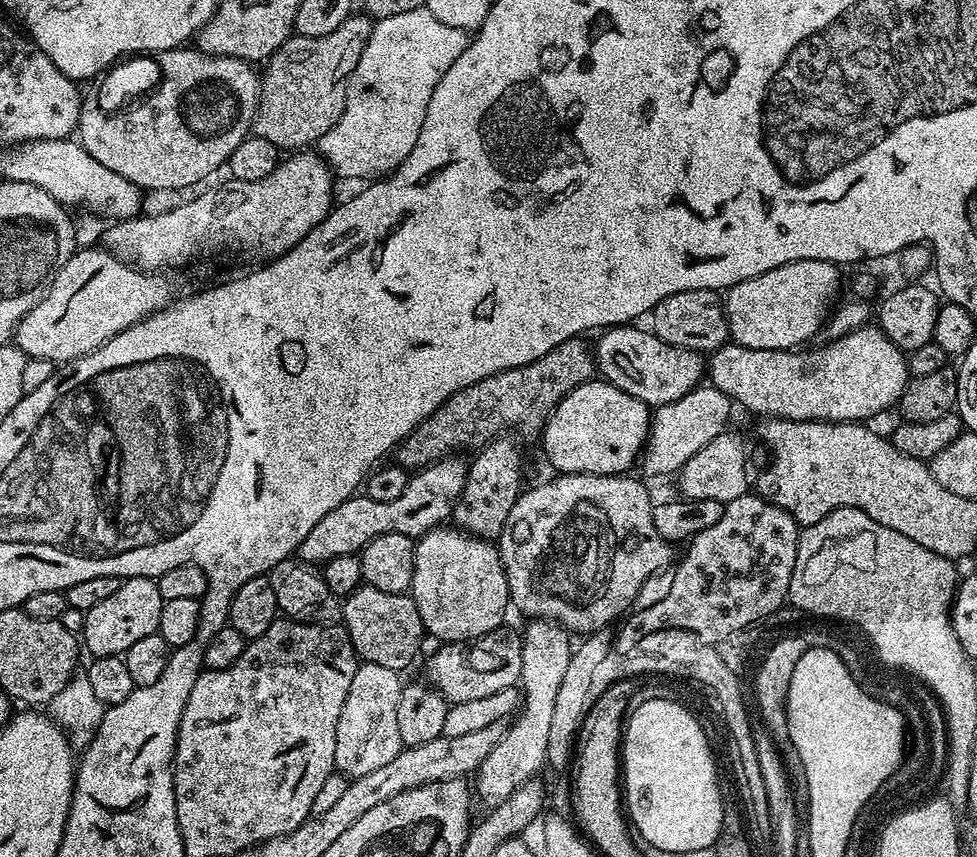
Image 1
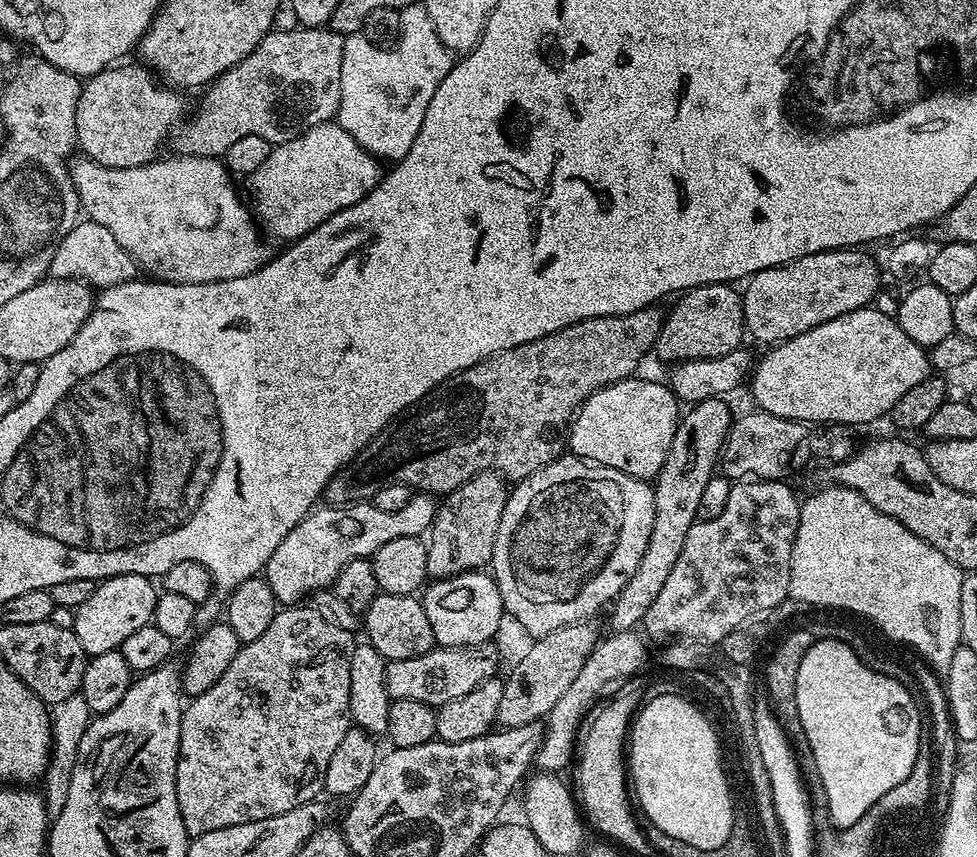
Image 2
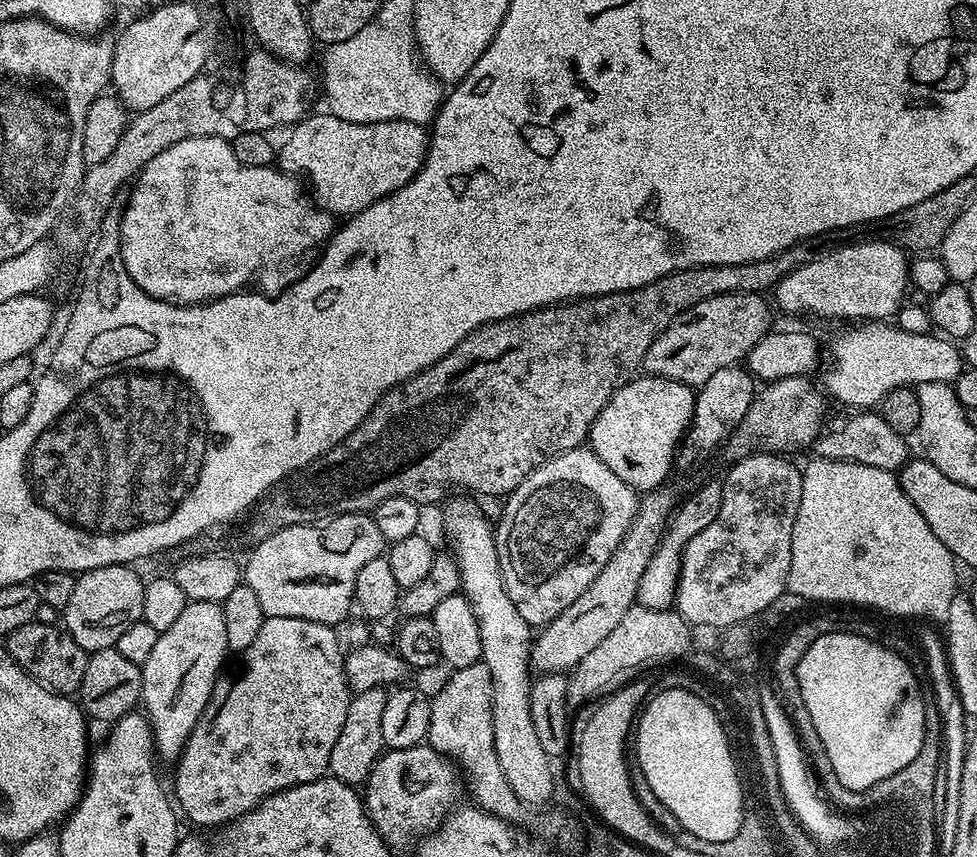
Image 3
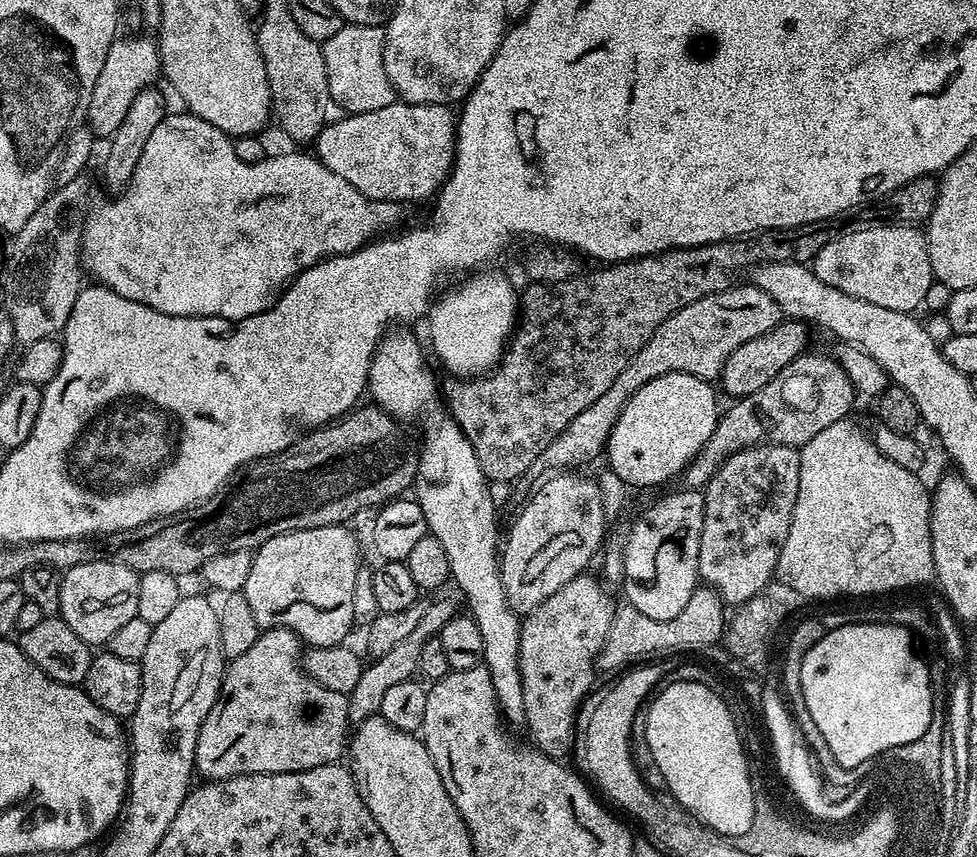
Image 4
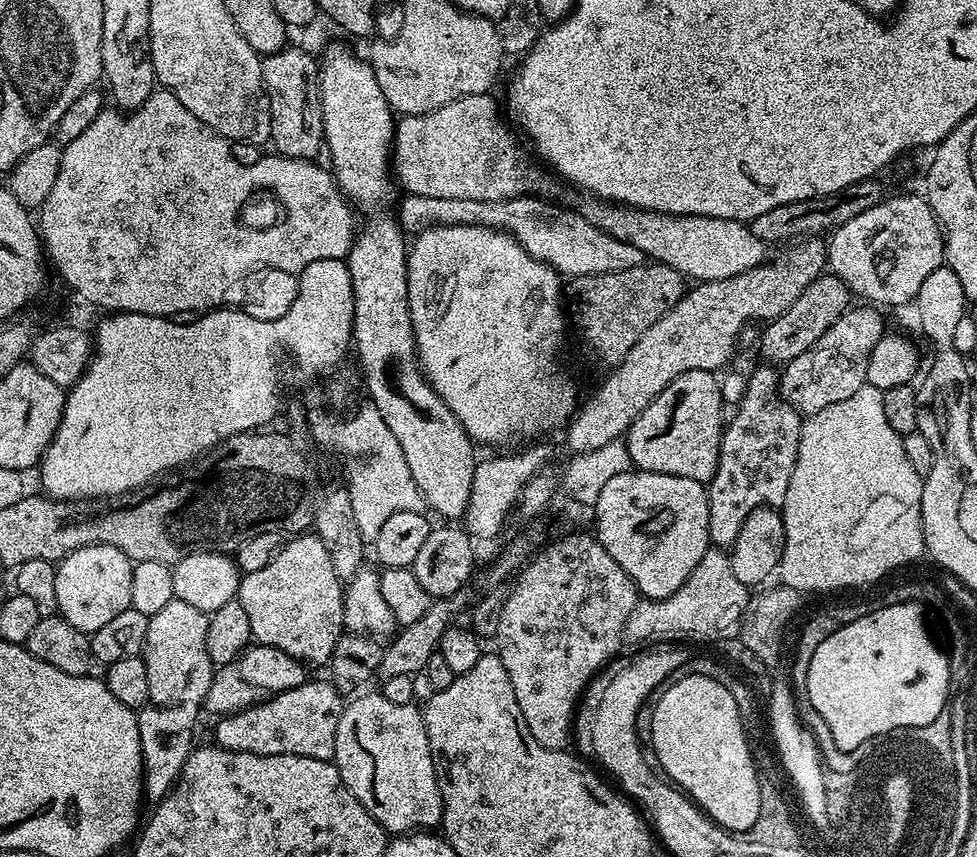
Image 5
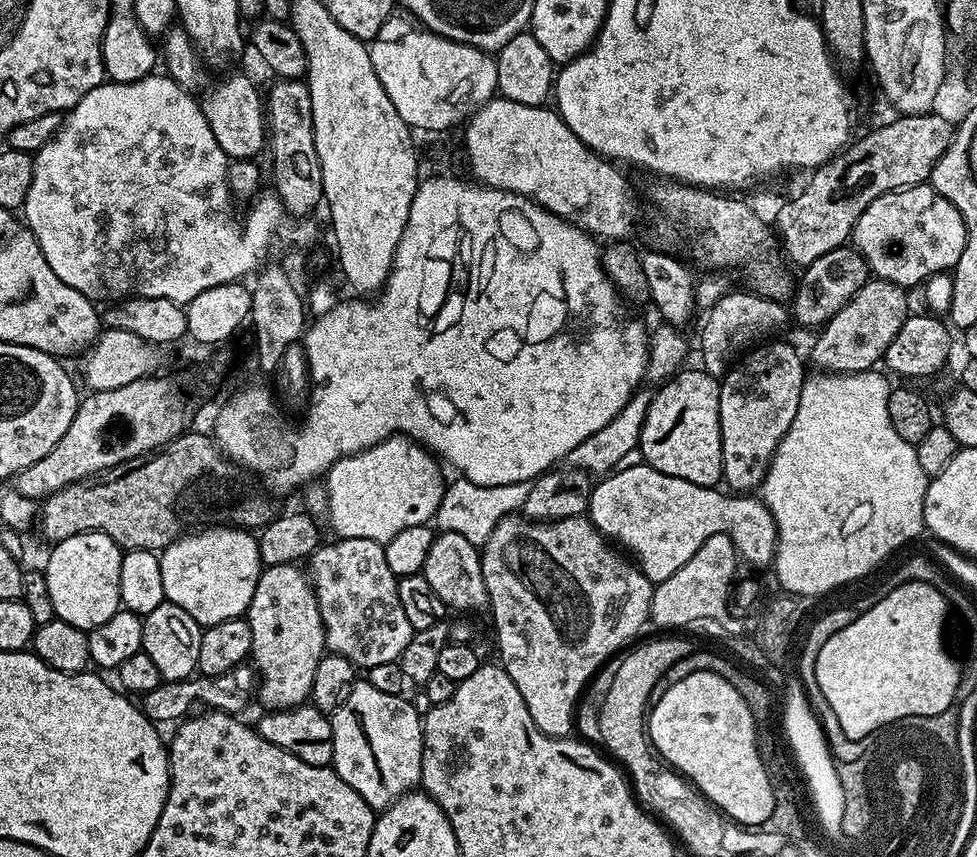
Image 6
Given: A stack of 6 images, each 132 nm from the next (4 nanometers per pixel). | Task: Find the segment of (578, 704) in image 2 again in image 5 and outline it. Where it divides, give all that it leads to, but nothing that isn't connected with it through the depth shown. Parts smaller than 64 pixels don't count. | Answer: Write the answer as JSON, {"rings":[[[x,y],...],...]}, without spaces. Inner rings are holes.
{"rings":[[[712,546],[706,554],[702,554],[702,562],[694,566],[690,578],[686,578],[686,582],[682,582],[682,586],[678,586],[674,594],[670,594],[664,600],[637,599],[624,627],[624,640],[628,642],[633,640],[636,646],[640,646],[645,642],[693,642],[692,640],[719,642],[724,639],[734,639],[740,635],[740,621],[744,618],[744,610],[748,606],[749,599],[749,585],[738,582],[738,574],[732,565],[731,555]]]}

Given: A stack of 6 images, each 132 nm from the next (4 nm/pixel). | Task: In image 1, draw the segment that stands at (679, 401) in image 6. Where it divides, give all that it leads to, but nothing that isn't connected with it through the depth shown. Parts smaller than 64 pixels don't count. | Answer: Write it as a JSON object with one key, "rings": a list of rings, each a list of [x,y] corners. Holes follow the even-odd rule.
{"rings":[[[603,378],[587,380],[580,384],[553,410],[542,429],[544,456],[560,474],[586,474],[587,476],[615,476],[629,471],[632,463],[641,459],[644,446],[648,443],[652,427],[652,412],[649,405],[638,398],[618,390]]]}

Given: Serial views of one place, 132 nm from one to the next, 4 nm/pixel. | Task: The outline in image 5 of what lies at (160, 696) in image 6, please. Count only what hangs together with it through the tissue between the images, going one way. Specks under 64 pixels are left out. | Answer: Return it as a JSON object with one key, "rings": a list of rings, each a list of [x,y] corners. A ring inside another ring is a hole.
{"rings":[[[265,644],[249,646],[245,648],[244,653],[237,660],[231,660],[229,664],[219,665],[213,671],[210,690],[206,694],[202,705],[203,711],[207,715],[209,712],[212,718],[231,716],[233,712],[241,712],[243,708],[261,704],[263,700],[268,700],[275,693],[294,690],[298,686],[302,686],[306,683],[304,671],[306,671],[304,661],[296,660],[290,654],[286,654],[286,650],[278,650],[274,646],[266,646]]]}

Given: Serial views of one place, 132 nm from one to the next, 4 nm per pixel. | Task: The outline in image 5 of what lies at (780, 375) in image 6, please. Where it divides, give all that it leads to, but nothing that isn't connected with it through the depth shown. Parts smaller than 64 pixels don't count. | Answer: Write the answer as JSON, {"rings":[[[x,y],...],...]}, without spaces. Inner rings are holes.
{"rings":[[[763,366],[764,368],[756,368],[748,376],[748,385],[744,388],[744,397],[740,400],[740,405],[736,408],[736,413],[732,416],[732,421],[725,423],[722,428],[722,435],[720,438],[720,457],[718,458],[718,466],[716,473],[712,479],[707,481],[706,487],[708,489],[708,538],[715,547],[721,550],[731,549],[735,544],[740,527],[746,522],[746,518],[754,510],[759,508],[774,508],[779,509],[786,498],[786,486],[790,486],[790,474],[794,474],[794,462],[798,458],[798,446],[800,445],[800,426],[802,423],[801,413],[796,409],[790,407],[785,400],[780,396],[780,377],[777,369],[772,366]]]}

